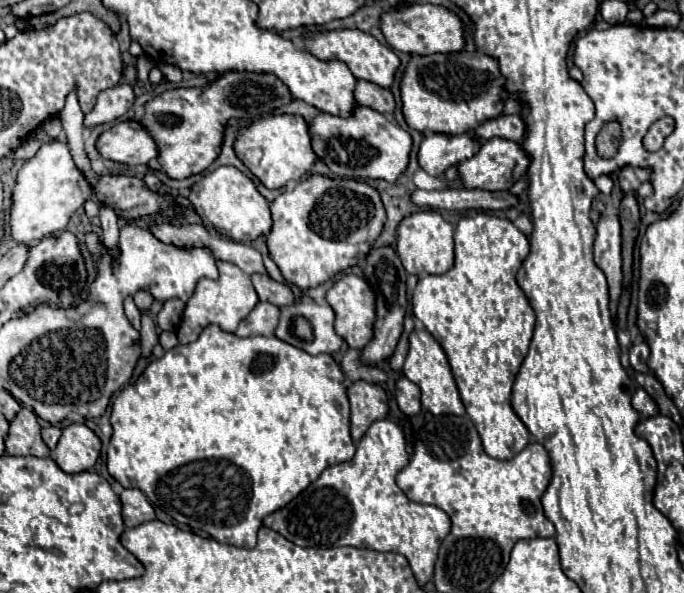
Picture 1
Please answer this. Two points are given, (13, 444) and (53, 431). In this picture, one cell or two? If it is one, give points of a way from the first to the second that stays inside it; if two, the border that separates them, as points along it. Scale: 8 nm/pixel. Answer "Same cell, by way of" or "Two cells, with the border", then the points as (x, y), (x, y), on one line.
Two cells, with the border (42, 429), (41, 434), (43, 440), (45, 441), (45, 444), (47, 444), (47, 446), (53, 451)

